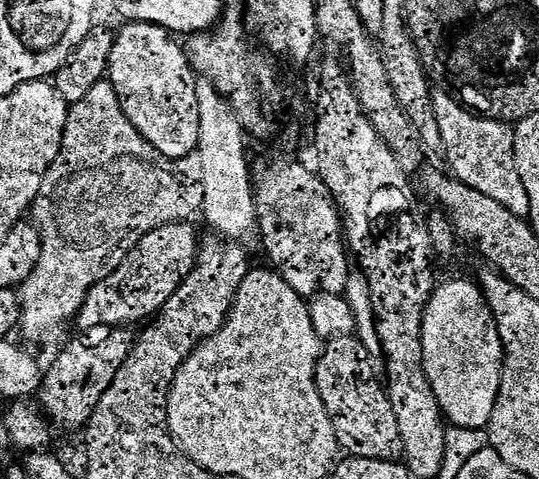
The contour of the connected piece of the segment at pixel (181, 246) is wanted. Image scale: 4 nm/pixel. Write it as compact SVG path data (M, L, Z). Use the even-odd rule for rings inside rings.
M189 223L164 225L148 233L127 259L90 291L76 315L75 325L81 329L97 329L100 325L133 327L136 321L145 323L160 313L198 266L199 242L192 227Z

